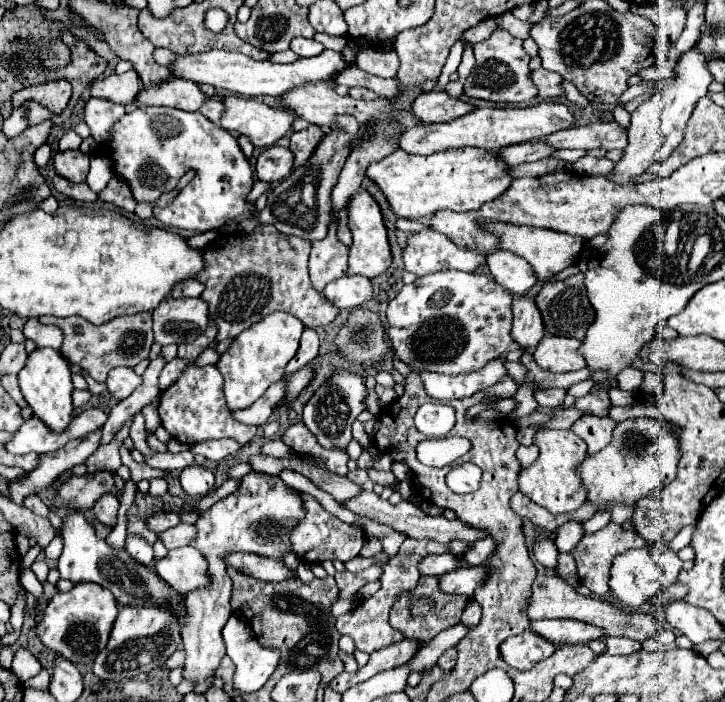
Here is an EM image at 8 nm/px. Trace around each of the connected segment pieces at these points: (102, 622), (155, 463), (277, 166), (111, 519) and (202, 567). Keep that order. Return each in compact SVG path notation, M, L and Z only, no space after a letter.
M79 582L69 592L57 592L51 598L43 610L41 620L35 626L35 634L49 650L63 654L73 664L91 664L107 646L115 616L117 600L113 600L113 594L107 588L101 588L99 584Z
M189 450L179 452L179 454L155 454L155 456L145 456L145 462L153 468L159 470L183 470L193 464L193 454Z
M271 146L257 158L257 178L265 182L279 182L293 170L293 152L283 146Z
M115 494L103 496L95 506L93 506L93 514L99 522L107 524L107 526L115 526L117 520L117 510L119 510L119 500L115 498Z
M193 546L169 550L163 560L157 562L157 574L181 596L197 588L209 588L209 562Z

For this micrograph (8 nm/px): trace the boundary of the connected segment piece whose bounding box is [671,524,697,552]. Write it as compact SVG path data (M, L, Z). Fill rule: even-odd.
M689 524L689 528L683 528L683 530L673 538L671 548L679 552L683 546L687 546L687 544L691 542L691 536L693 536L693 530L695 530L695 528L697 528L697 524Z

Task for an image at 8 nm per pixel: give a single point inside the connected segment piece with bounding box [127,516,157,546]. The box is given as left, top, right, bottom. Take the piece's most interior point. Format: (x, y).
(137, 527)

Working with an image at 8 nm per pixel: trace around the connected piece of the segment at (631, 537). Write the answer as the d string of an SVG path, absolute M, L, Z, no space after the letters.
M609 522L605 528L597 530L595 534L587 534L583 536L583 540L571 550L571 556L575 558L577 562L577 574L579 574L579 580L581 584L585 584L595 596L603 596L607 594L609 586L609 570L611 570L611 564L613 564L613 558L629 548L639 548L639 546L647 546L647 542L637 536L637 532L625 532L619 524L615 522Z

